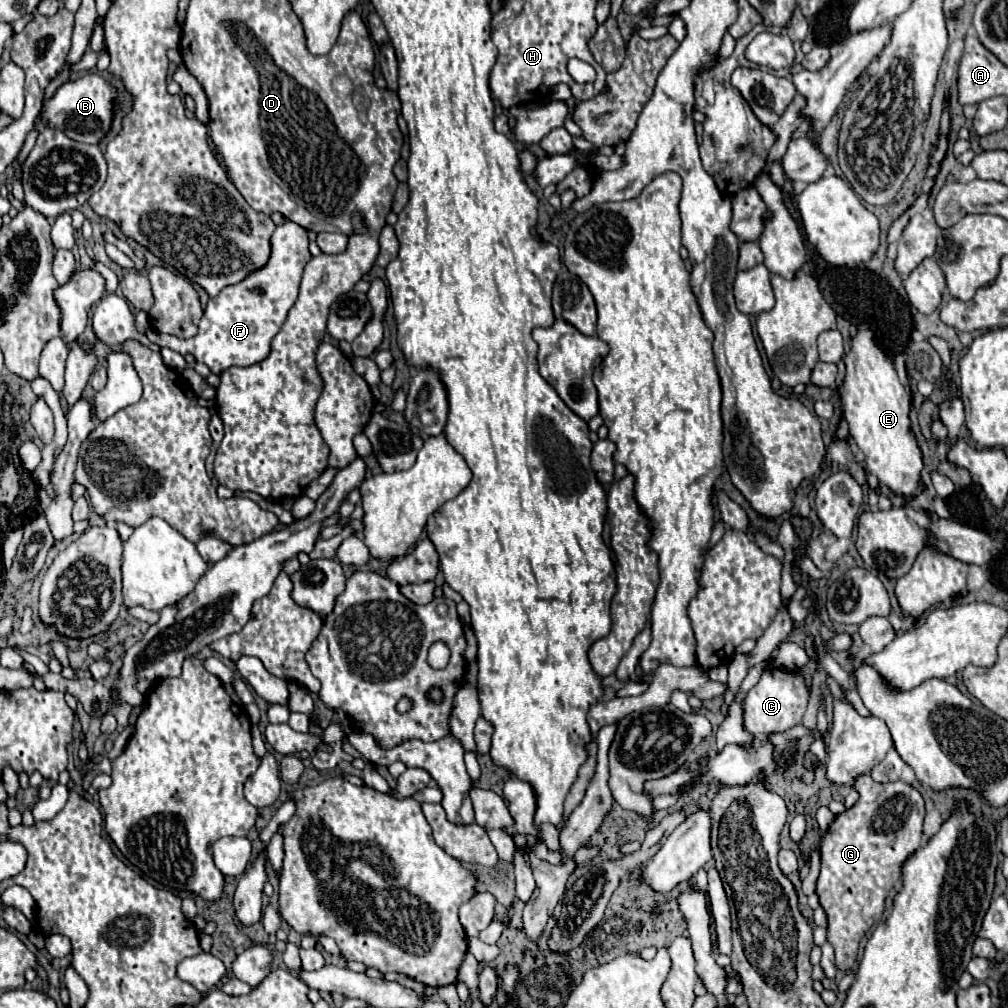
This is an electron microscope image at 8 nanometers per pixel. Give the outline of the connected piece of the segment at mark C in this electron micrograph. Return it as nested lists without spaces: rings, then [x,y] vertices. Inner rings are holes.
[[[767,668],[763,670],[759,682],[743,698],[743,726],[753,736],[769,732],[785,732],[801,724],[807,702],[809,702],[809,688],[799,672],[787,672],[785,668]]]

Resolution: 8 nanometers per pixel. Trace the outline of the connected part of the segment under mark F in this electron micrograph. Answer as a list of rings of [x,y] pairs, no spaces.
[[[285,218],[271,236],[271,258],[267,266],[249,274],[243,282],[223,288],[217,298],[211,298],[207,302],[205,314],[199,324],[199,334],[195,338],[181,340],[169,334],[159,334],[153,328],[147,328],[145,334],[161,348],[171,348],[183,356],[187,352],[193,354],[195,360],[207,364],[213,374],[221,374],[231,366],[257,364],[269,356],[271,338],[283,326],[291,302],[297,298],[303,268],[309,260],[311,254],[307,230]]]

